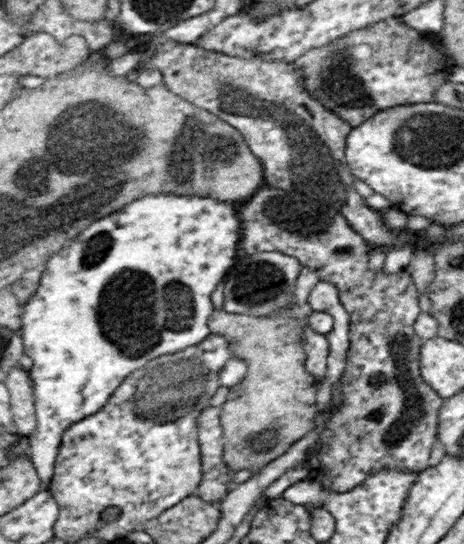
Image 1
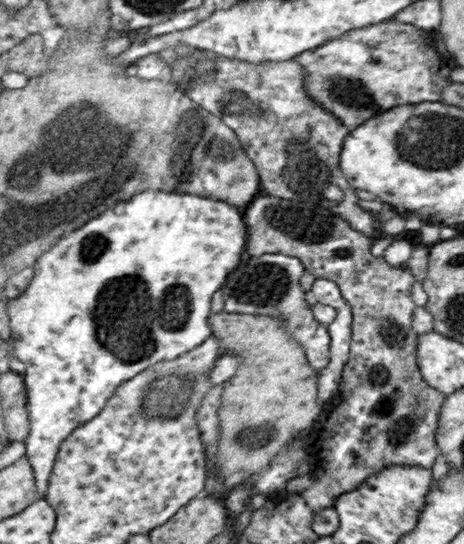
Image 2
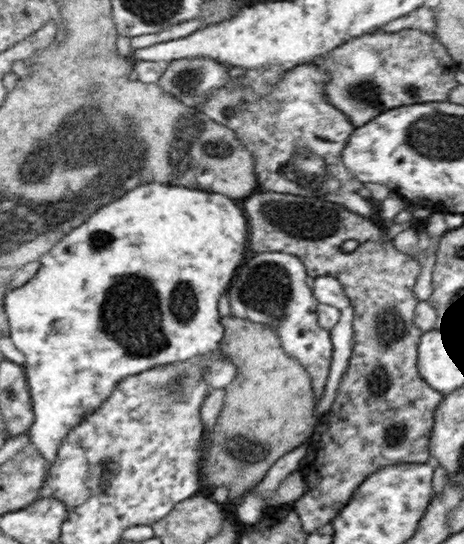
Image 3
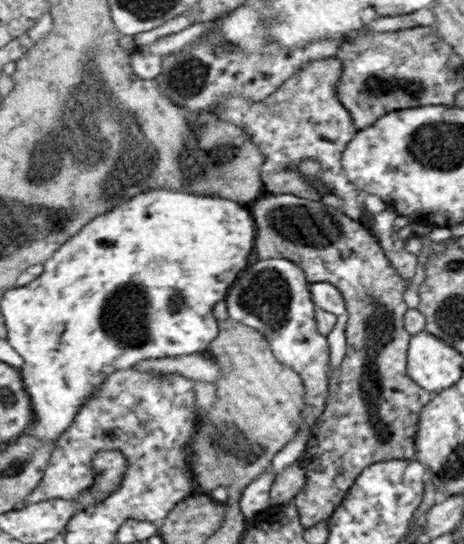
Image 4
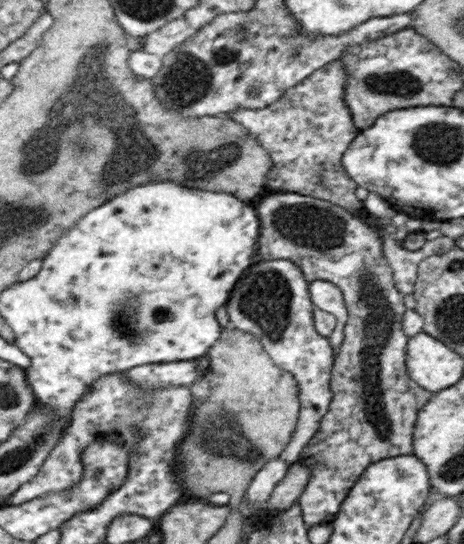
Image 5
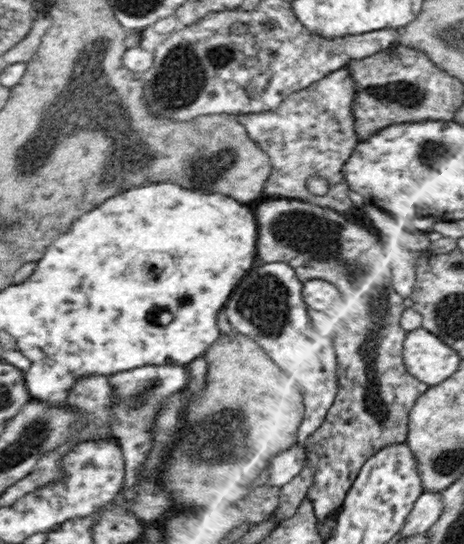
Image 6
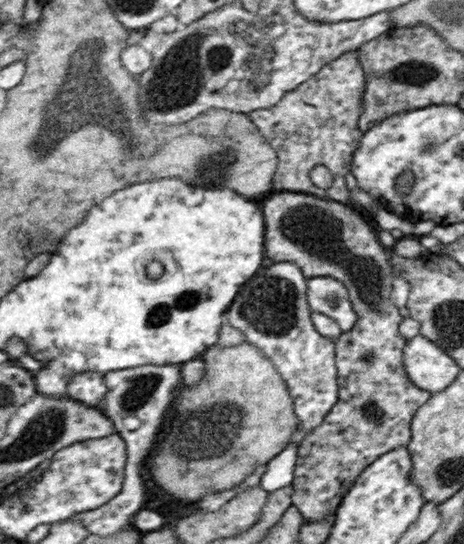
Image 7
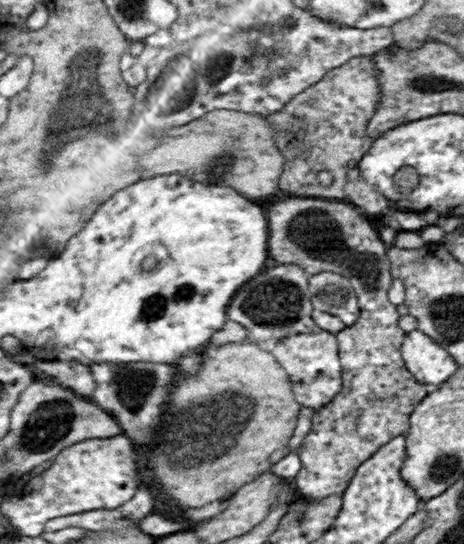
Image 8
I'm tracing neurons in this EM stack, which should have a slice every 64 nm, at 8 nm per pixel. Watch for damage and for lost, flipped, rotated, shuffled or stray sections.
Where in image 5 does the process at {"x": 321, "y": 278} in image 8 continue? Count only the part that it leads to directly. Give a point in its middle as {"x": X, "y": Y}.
{"x": 327, "y": 296}

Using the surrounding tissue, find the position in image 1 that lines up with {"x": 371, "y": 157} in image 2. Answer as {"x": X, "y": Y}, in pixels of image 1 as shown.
{"x": 374, "y": 154}

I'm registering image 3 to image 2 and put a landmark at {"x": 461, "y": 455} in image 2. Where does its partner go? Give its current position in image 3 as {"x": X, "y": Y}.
{"x": 460, "y": 455}

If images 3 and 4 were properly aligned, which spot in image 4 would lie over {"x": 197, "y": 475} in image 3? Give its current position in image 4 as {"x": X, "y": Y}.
{"x": 199, "y": 472}

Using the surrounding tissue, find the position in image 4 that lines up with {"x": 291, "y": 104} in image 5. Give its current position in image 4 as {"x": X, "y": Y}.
{"x": 289, "y": 101}

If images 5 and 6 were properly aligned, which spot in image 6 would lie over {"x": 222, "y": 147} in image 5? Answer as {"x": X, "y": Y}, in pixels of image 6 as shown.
{"x": 220, "y": 148}

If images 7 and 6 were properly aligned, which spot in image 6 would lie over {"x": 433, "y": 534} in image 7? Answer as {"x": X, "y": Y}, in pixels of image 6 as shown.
{"x": 427, "y": 527}

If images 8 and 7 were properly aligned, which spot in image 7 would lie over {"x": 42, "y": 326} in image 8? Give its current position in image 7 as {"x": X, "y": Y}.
{"x": 50, "y": 328}

